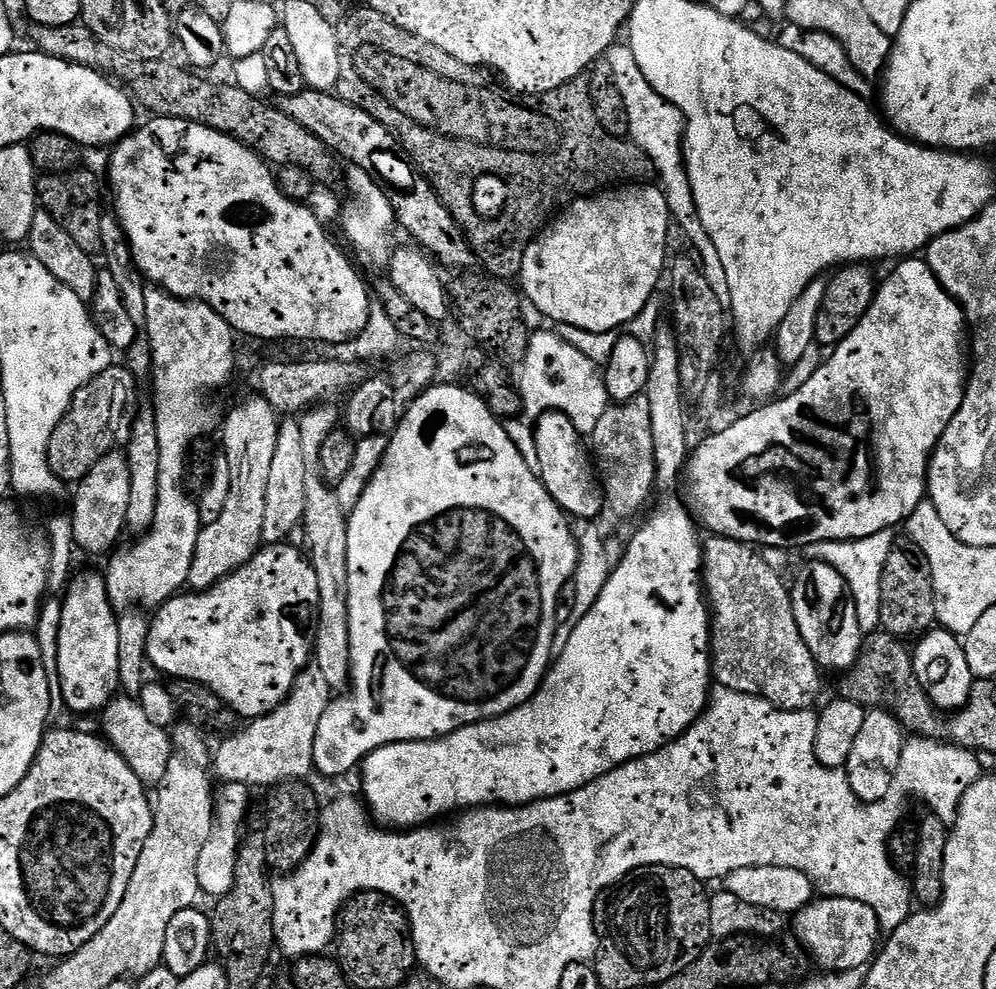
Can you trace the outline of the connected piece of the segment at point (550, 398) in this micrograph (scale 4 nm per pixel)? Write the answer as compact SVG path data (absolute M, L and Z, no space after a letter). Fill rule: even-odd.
M533 331L528 338L528 352L522 361L522 367L524 369L521 370L520 376L518 372L518 387L524 400L522 412L525 417L539 418L543 412L561 412L566 414L566 418L570 418L570 422L574 422L574 426L581 434L590 434L594 426L598 426L598 418L606 414L610 401L601 365L596 365L582 349L575 348L558 333Z

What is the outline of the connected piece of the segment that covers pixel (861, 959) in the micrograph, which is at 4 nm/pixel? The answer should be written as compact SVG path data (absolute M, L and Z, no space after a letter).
M828 896L823 899L813 899L811 904L795 913L797 938L804 943L805 950L824 967L821 969L825 973L855 972L863 969L877 955L878 945L882 940L882 929L874 910L870 910L866 902L854 902L841 896Z

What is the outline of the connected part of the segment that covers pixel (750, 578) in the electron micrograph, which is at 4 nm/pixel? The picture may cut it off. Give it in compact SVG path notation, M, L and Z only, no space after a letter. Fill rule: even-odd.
M717 536L708 539L702 548L702 578L712 613L713 679L719 687L757 696L782 710L813 709L822 688L822 670L798 629L789 585L784 584L779 574L751 545Z

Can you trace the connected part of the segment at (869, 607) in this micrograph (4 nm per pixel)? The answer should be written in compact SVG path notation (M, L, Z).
M889 530L861 540L827 540L815 545L814 548L817 561L834 566L842 574L842 578L850 589L851 599L856 601L860 629L868 636L881 629L880 618L884 571L898 544L896 534L895 531Z

